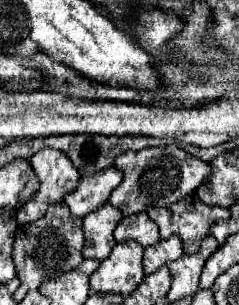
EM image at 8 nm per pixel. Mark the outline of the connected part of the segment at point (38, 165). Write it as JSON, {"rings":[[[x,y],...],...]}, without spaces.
{"rings":[[[40,150],[30,158],[30,164],[40,180],[40,192],[32,202],[26,202],[16,210],[20,226],[40,220],[52,202],[64,202],[64,196],[76,190],[80,182],[80,172],[76,172],[72,160],[66,154],[60,154],[60,150]]]}

